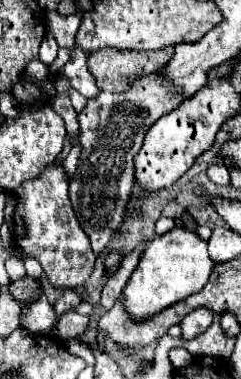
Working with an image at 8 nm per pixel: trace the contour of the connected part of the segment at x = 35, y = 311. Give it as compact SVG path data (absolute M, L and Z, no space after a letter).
M41 294L37 298L37 302L33 300L31 306L25 308L25 312L21 312L21 322L23 326L27 326L33 334L43 334L45 330L49 330L55 324L55 312L51 308L51 304L47 302L45 294Z

